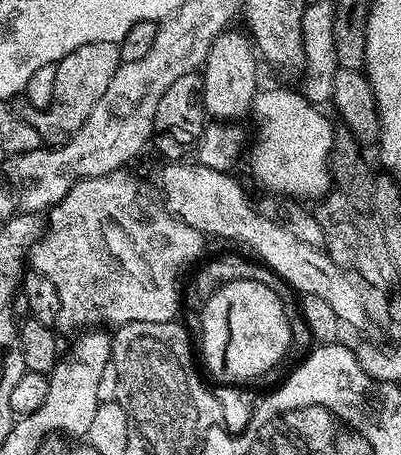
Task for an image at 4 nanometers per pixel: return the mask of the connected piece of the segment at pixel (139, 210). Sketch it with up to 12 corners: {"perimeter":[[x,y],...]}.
{"perimeter":[[129,169],[49,211],[66,330],[179,317],[204,236]]}

